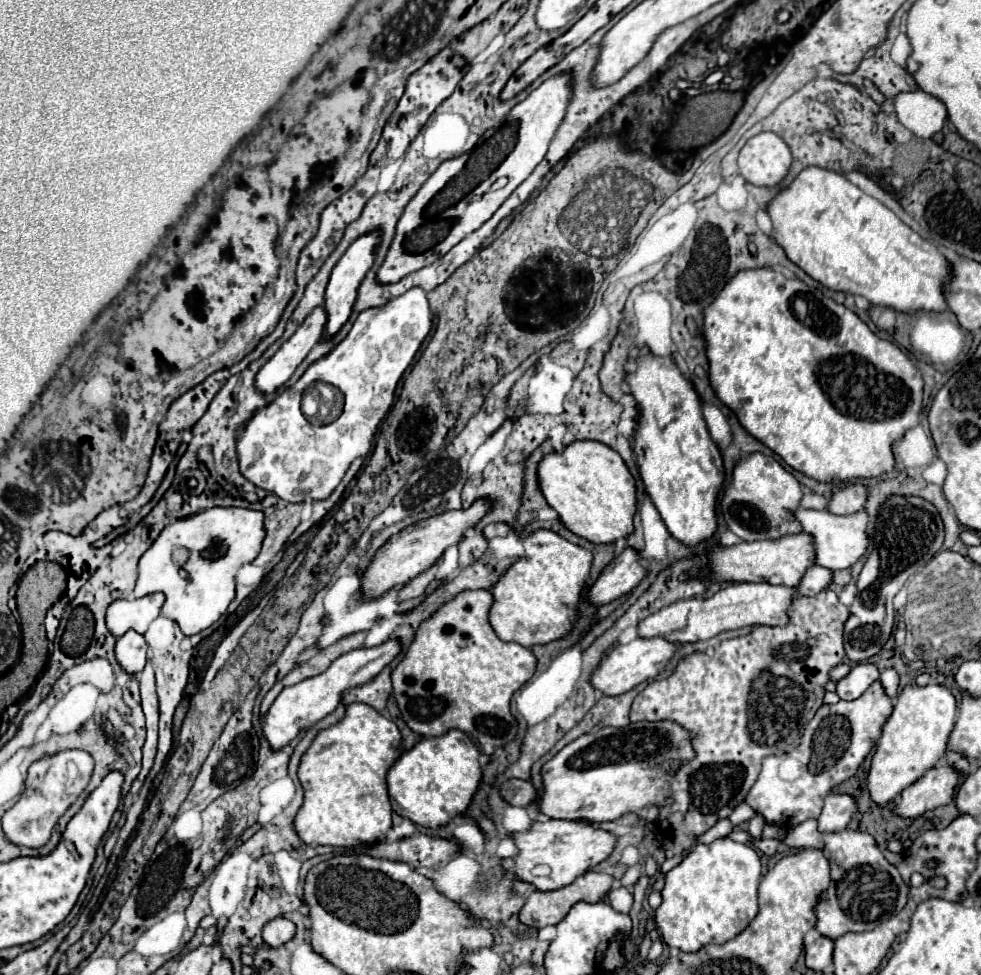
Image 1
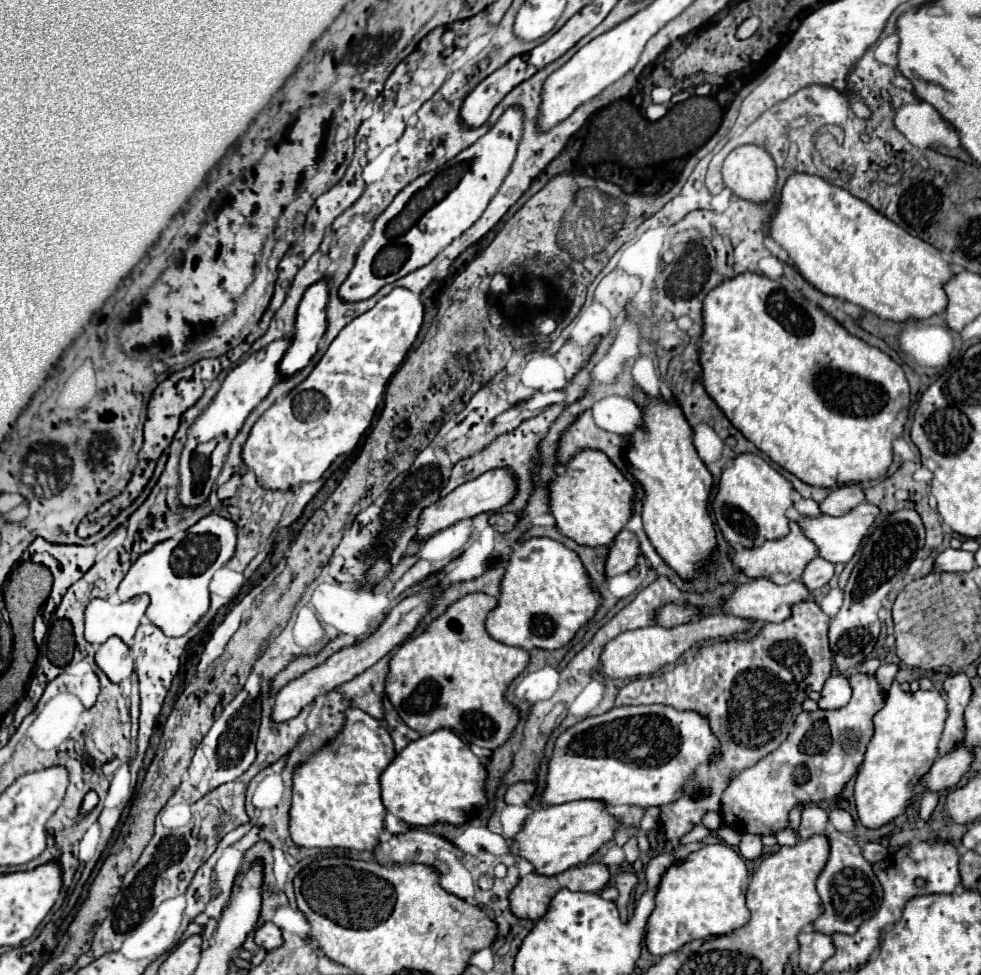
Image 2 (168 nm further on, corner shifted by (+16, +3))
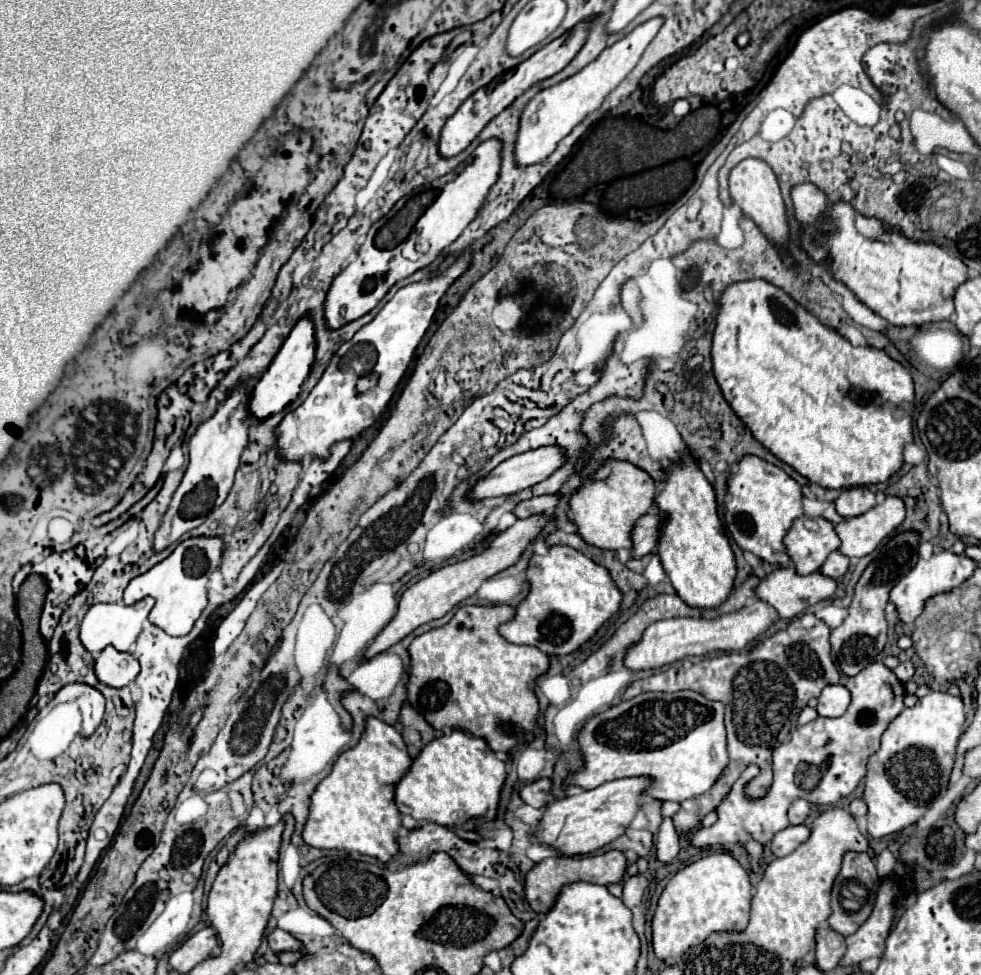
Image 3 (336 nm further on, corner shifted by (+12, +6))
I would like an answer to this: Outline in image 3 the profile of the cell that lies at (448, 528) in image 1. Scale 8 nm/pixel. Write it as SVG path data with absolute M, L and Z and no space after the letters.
M542 445L538 449L530 449L526 453L520 453L520 455L514 455L506 461L502 461L490 475L486 475L484 479L480 479L474 489L470 491L470 497L476 499L476 501L482 501L482 499L492 499L492 497L498 497L498 495L510 495L510 493L518 493L526 487L532 487L540 481L544 481L546 477L550 477L556 469L560 469L562 465L566 463L566 455L564 455L564 449L558 447L558 445Z

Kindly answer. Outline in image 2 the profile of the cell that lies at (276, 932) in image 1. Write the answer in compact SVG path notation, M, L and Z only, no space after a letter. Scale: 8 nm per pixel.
M266 922L264 926L260 926L254 934L254 942L260 946L260 948L266 948L266 950L274 950L282 944L282 932L276 924L272 922Z

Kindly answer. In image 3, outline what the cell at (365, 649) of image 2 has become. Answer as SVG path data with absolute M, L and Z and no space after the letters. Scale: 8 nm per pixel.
M540 513L540 515L532 515L528 519L518 519L510 529L506 529L504 533L500 533L492 545L480 553L480 555L474 555L466 561L458 561L454 565L446 565L434 573L430 573L428 577L424 577L422 581L414 583L412 587L408 587L402 597L400 597L400 603L398 603L398 613L396 617L378 633L378 637L374 639L374 643L368 647L366 651L366 659L372 659L374 655L390 649L394 643L398 643L400 639L404 639L406 635L410 635L416 627L424 625L424 623L430 623L434 619L440 619L442 615L446 615L454 605L458 605L460 601L464 601L466 597L474 595L478 591L478 587L482 585L482 581L494 577L496 573L512 567L514 563L518 563L520 555L524 553L524 549L536 539L536 535L544 529L544 525L548 521L552 521L554 515L550 513Z

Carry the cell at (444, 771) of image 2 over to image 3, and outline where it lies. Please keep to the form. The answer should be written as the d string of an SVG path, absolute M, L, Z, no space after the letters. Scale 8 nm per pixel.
M452 731L428 743L414 759L410 771L396 785L396 805L402 815L432 821L444 827L464 825L470 819L492 821L498 811L500 791L506 781L504 761L480 737Z

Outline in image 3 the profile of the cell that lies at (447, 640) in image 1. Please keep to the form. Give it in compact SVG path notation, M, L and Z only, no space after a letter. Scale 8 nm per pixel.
M464 605L460 607L454 617L444 625L444 627L438 627L438 629L432 629L420 637L416 637L410 645L410 681L408 681L408 699L410 699L410 705L422 713L428 723L434 727L434 729L444 729L444 727L450 727L450 729L462 729L462 731L468 731L476 737L482 737L488 741L490 749L492 751L512 751L516 747L522 747L522 745L528 745L534 741L534 731L536 731L536 719L538 719L538 699L534 695L534 681L544 675L550 667L550 657L546 653L542 653L540 649L536 647L530 647L530 645L514 645L514 643L508 643L500 633L498 633L498 627L506 621L510 621L512 617L516 615L514 607L510 605L488 605L488 607L480 607L480 605Z

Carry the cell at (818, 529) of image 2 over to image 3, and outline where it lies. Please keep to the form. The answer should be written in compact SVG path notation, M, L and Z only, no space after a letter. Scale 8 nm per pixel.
M886 497L868 513L860 517L846 519L836 525L836 533L842 541L840 553L850 559L860 559L870 555L884 537L894 533L894 529L904 521L906 507L900 497Z

